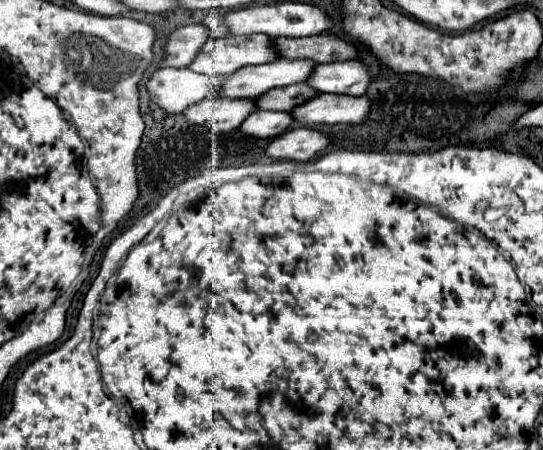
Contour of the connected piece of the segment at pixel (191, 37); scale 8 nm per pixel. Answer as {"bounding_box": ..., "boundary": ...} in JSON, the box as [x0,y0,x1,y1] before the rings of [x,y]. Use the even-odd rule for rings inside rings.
{"bounding_box":[163,23,229,67],"boundary":[[[203,23],[187,25],[171,33],[167,45],[165,45],[165,61],[163,67],[189,67],[189,63],[195,61],[195,55],[203,49],[203,43],[211,37],[229,37],[223,25],[217,25],[215,29],[203,27]]]}

